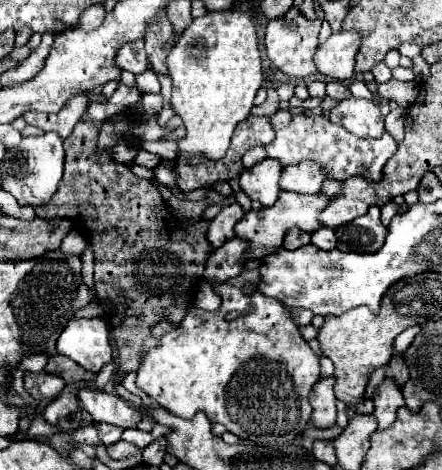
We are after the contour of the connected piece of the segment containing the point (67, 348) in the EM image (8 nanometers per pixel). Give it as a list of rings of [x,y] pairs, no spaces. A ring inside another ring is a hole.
[[[99,317],[71,319],[61,339],[57,339],[57,353],[97,373],[105,363],[111,363],[109,327]]]

